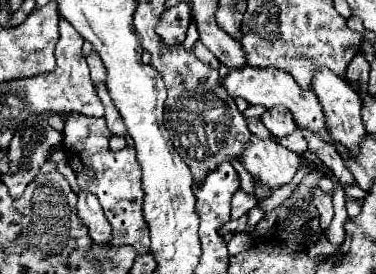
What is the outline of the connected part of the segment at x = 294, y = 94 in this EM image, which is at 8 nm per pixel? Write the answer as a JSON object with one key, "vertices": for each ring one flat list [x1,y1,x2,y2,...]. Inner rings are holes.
{"vertices":[[246,65,246,67,240,67,238,71,228,71,228,75,220,83,222,83,222,87,226,87,230,97,234,97,234,99,242,97,250,105,264,105,266,109,276,107,276,105,288,107,300,127,308,127,314,133,318,133,322,139,332,141,330,135,328,135,328,129,324,125,324,113,322,113,322,105,318,103,318,97,314,95,314,91,302,89,298,83,294,83,290,73,286,73,282,69,272,69,272,67,254,69,254,67]]}

